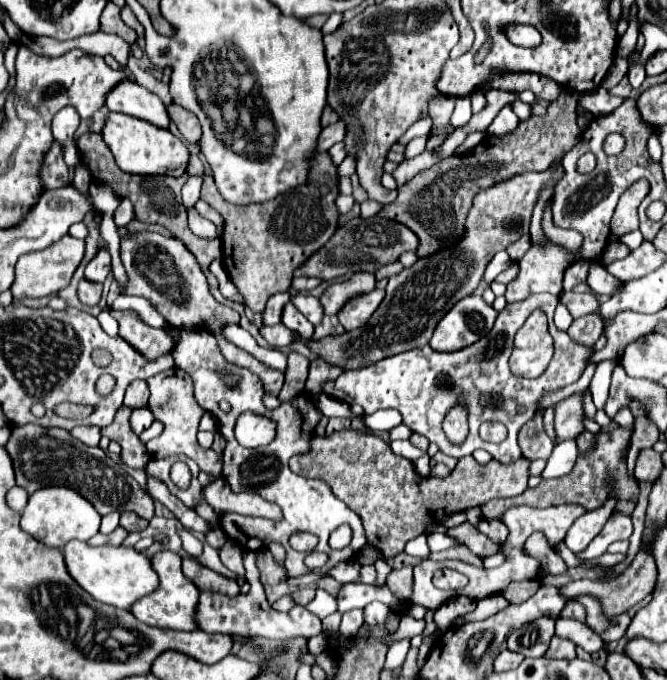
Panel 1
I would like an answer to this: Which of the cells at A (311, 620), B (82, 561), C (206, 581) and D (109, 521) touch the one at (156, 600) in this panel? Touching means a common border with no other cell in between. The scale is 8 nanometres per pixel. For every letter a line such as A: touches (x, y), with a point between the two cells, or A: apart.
A: touches (196, 611)
B: touches (153, 590)
C: touches (188, 577)
D: apart

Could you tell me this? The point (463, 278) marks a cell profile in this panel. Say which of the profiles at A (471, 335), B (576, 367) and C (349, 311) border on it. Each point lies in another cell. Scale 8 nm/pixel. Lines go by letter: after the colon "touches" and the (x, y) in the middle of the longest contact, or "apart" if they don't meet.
A: touches (445, 314)
B: touches (386, 357)
C: touches (371, 314)

